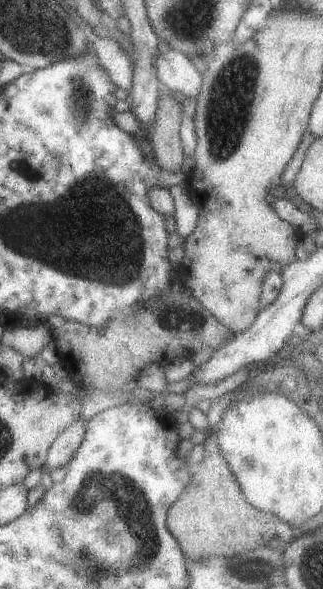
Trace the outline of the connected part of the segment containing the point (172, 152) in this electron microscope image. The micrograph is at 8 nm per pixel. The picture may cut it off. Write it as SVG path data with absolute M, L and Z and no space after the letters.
M169 95L159 97L153 125L148 129L146 139L152 147L155 165L164 172L179 172L185 159L179 139L180 103Z

